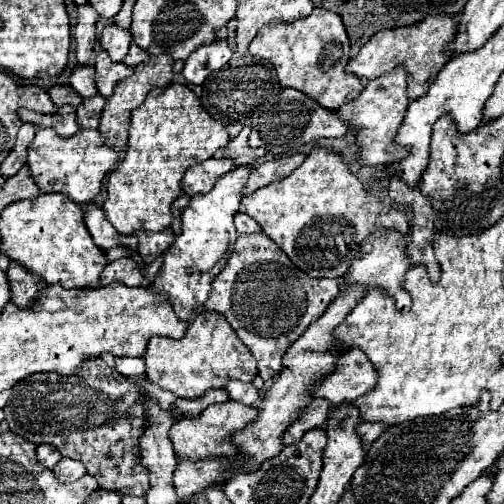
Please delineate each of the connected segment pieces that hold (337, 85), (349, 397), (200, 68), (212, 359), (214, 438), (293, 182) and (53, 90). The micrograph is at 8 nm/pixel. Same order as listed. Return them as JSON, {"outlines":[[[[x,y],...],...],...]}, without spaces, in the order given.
{"outlines":[[[[314,9],[308,17],[298,19],[294,23],[276,23],[264,31],[260,31],[250,43],[250,55],[258,55],[268,59],[278,75],[278,83],[282,87],[298,89],[310,99],[314,99],[324,109],[336,111],[340,105],[358,99],[364,85],[358,77],[346,73],[346,63],[350,59],[350,41],[342,19],[326,9]]],[[[350,349],[338,357],[334,371],[308,391],[314,399],[318,397],[330,401],[332,405],[340,405],[342,401],[354,401],[366,391],[372,391],[376,377],[374,365],[366,359],[364,351]]],[[[216,39],[210,45],[200,45],[190,59],[186,59],[186,67],[182,71],[182,75],[186,77],[186,81],[194,83],[194,85],[202,85],[202,81],[214,73],[220,71],[232,57],[232,49],[228,47],[228,43],[224,39]]],[[[202,311],[196,315],[182,339],[152,337],[148,343],[148,355],[144,353],[144,361],[146,377],[152,383],[184,399],[200,397],[208,389],[222,389],[232,379],[252,381],[256,377],[254,357],[246,351],[230,323],[214,311]]],[[[226,401],[226,403],[216,403],[214,407],[208,407],[200,419],[180,419],[174,423],[174,427],[168,433],[168,437],[174,445],[174,455],[178,459],[196,461],[196,459],[206,459],[206,457],[218,459],[218,457],[228,457],[230,453],[236,453],[238,449],[232,447],[230,433],[252,423],[254,415],[256,415],[254,407]]],[[[314,147],[306,161],[290,177],[270,183],[242,201],[242,211],[260,223],[262,231],[310,277],[338,279],[348,271],[360,243],[378,227],[408,233],[406,211],[384,205],[376,193],[366,191],[362,181],[348,169],[342,155]]],[[[54,85],[48,89],[48,93],[50,93],[50,99],[56,103],[56,107],[62,107],[62,105],[78,107],[82,101],[82,97],[70,85]]]]}

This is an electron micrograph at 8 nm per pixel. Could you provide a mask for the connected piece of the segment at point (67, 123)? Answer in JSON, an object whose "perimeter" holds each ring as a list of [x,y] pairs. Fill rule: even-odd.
{"perimeter":[[[70,107],[70,111],[68,111],[68,115],[66,115],[66,119],[64,121],[58,121],[58,123],[54,123],[54,129],[58,131],[58,135],[62,135],[62,137],[72,137],[80,127],[78,127],[78,123],[76,123],[76,111]]]}

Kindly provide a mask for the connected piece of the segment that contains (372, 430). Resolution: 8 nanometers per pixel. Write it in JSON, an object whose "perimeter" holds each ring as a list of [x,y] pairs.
{"perimeter":[[[360,423],[356,427],[356,433],[362,435],[360,439],[364,441],[364,445],[370,445],[386,427],[382,427],[382,423]]]}

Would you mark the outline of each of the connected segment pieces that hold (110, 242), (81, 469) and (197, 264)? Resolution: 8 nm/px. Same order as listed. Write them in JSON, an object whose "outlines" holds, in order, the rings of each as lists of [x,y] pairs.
{"outlines":[[[[88,203],[88,205],[82,205],[82,211],[84,211],[84,223],[94,239],[94,243],[98,247],[102,247],[102,251],[107,252],[110,247],[120,246],[120,237],[124,236],[118,233],[110,221],[106,219],[104,211],[94,205],[94,203]]],[[[62,459],[58,465],[54,465],[52,471],[60,483],[72,483],[82,475],[86,475],[86,467],[74,459]]],[[[244,165],[234,167],[230,173],[226,173],[222,179],[216,181],[212,191],[202,195],[192,195],[190,203],[182,211],[182,235],[178,235],[174,247],[166,251],[164,265],[158,277],[150,283],[154,291],[168,295],[174,313],[182,321],[188,321],[194,309],[206,301],[212,279],[224,269],[226,259],[232,253],[232,245],[238,237],[234,229],[234,215],[240,209],[242,193],[246,189],[250,171],[252,167],[244,167]]]]}

